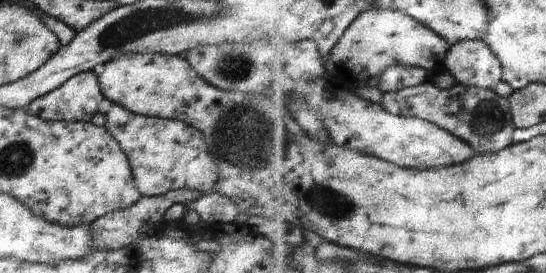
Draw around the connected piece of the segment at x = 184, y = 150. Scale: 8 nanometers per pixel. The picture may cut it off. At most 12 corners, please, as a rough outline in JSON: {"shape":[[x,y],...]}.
{"shape":[[113,104],[104,127],[142,196],[218,181],[202,133]]}

